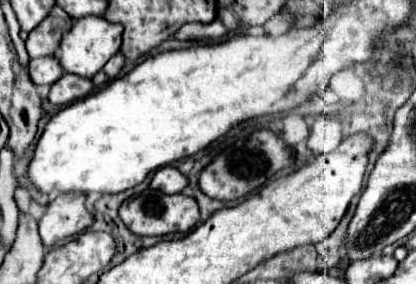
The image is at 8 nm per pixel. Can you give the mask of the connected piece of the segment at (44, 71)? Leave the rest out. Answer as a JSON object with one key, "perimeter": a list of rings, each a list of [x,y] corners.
{"perimeter":[[[56,57],[34,59],[34,61],[30,61],[28,69],[30,69],[30,77],[34,79],[34,85],[38,85],[38,87],[50,87],[62,75],[62,67]]]}

